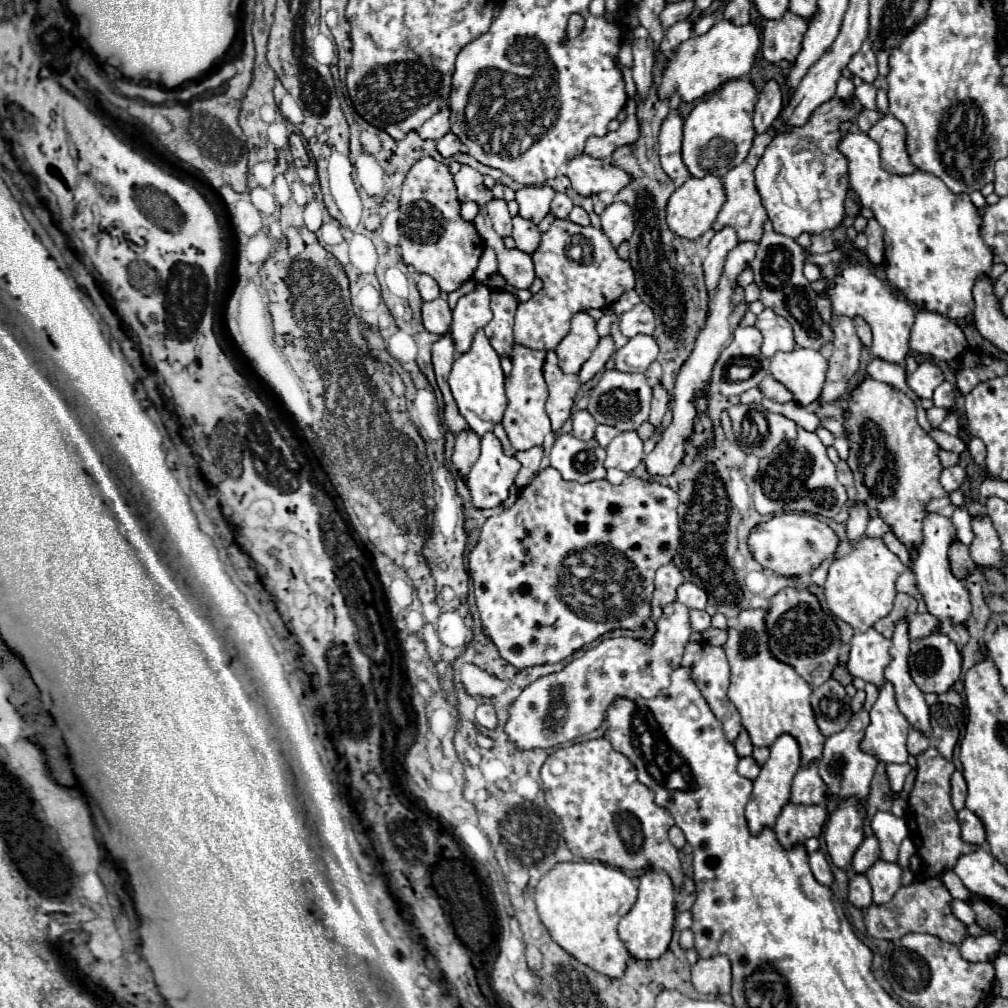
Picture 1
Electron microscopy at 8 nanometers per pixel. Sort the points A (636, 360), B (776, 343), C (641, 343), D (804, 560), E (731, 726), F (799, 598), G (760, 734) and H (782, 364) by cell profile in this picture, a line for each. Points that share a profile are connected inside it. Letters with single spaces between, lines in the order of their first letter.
A C
B
D
E
F
G
H

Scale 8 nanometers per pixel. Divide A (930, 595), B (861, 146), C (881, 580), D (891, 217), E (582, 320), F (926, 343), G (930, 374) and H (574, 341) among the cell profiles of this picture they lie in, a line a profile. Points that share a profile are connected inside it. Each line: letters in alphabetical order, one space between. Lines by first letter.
A
B D
C
E H
F
G

